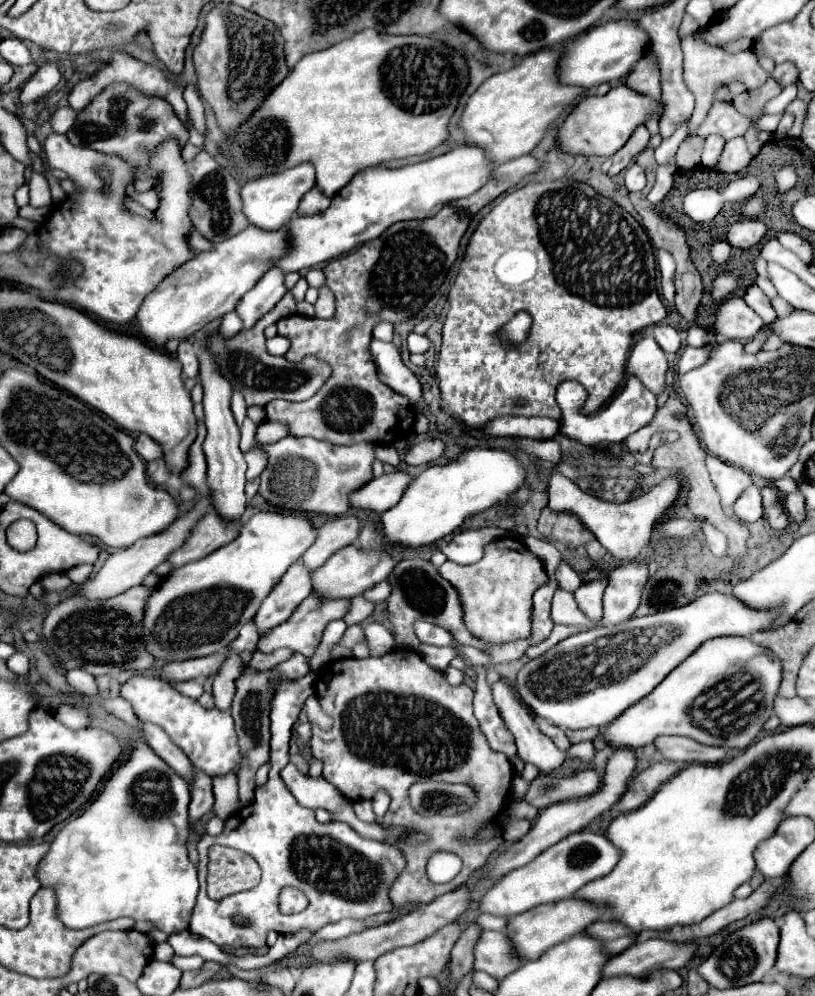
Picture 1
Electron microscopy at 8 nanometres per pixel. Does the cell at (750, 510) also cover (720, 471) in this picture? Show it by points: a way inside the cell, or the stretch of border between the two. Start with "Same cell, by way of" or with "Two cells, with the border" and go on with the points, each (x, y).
Two cells, with the border (730, 509), (733, 507), (733, 504), (737, 501), (737, 498), (739, 498), (739, 496), (741, 496), (741, 494), (749, 486), (752, 486), (756, 483)

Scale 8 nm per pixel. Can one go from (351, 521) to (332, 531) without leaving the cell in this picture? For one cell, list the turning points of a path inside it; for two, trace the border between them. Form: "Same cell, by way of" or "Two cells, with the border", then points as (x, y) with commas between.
Same cell, by way of (341, 523)

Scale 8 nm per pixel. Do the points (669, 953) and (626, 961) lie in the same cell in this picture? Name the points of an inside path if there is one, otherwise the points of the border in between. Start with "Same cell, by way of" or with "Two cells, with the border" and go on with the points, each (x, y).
Same cell, by way of (633, 964)

